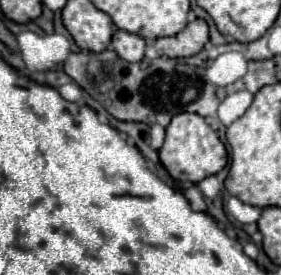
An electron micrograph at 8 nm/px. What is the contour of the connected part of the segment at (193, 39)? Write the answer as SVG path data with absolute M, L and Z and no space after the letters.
M200 18L192 20L180 34L158 38L154 48L160 56L168 58L186 58L198 54L208 42L208 24Z

